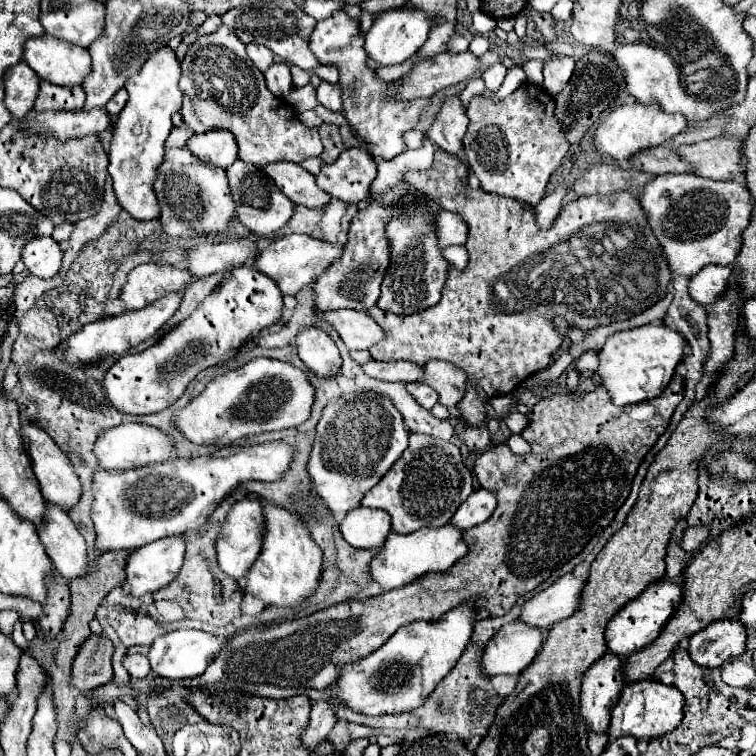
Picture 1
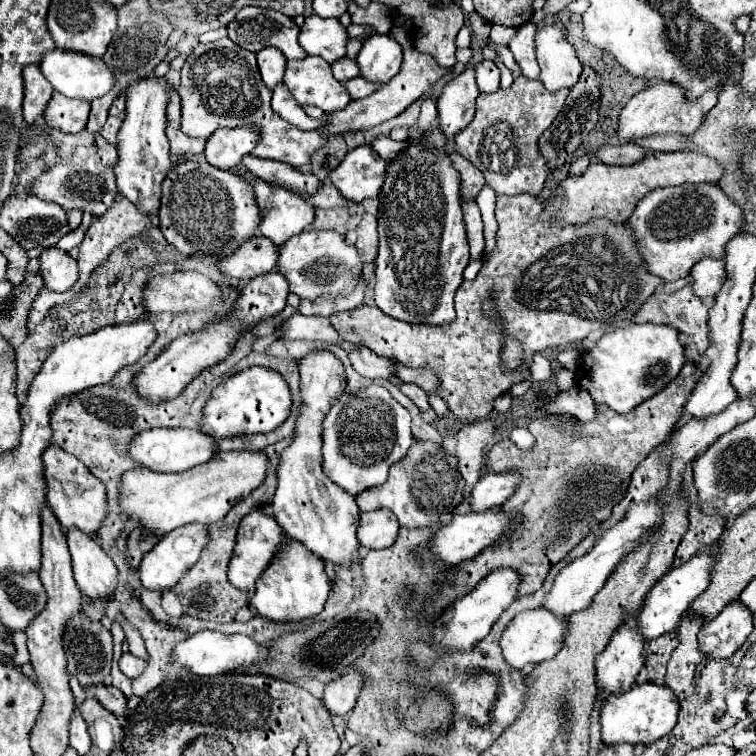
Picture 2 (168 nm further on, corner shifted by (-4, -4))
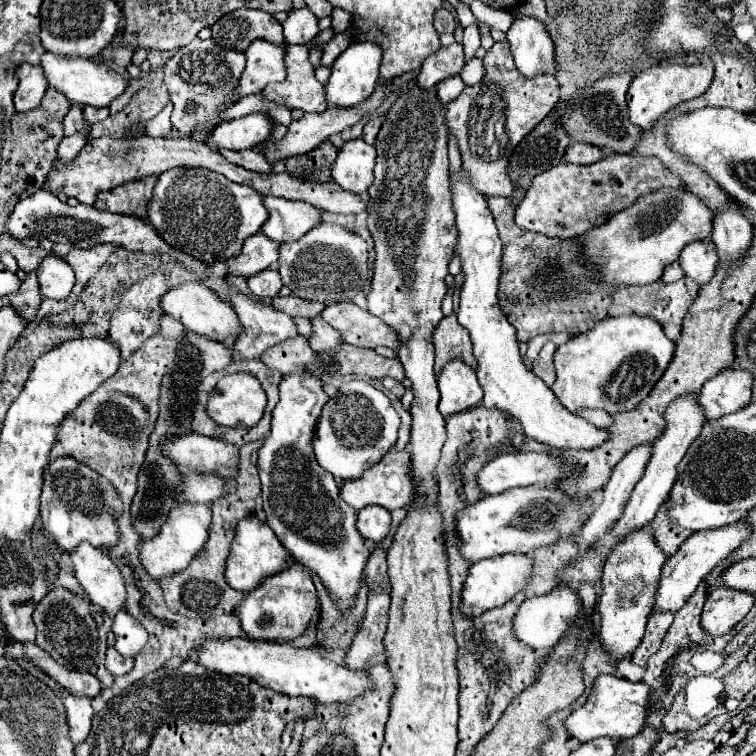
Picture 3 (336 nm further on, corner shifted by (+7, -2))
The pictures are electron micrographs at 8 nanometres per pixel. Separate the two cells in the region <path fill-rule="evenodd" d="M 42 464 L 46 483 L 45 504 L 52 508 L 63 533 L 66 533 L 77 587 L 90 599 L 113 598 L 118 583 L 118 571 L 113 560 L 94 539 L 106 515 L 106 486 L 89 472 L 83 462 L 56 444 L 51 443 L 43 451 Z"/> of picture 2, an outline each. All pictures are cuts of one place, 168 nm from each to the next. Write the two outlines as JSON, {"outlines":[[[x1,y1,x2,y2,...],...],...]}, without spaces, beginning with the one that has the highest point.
{"outlines":[[[51,443,43,451,42,464,46,483,45,504,52,508,63,533,70,528,78,528,88,536,95,537,106,515,106,486,89,472,83,462,56,444]],[[78,528,66,533,72,558,72,571,77,587,90,599,114,597,118,583,118,571,94,537]]]}

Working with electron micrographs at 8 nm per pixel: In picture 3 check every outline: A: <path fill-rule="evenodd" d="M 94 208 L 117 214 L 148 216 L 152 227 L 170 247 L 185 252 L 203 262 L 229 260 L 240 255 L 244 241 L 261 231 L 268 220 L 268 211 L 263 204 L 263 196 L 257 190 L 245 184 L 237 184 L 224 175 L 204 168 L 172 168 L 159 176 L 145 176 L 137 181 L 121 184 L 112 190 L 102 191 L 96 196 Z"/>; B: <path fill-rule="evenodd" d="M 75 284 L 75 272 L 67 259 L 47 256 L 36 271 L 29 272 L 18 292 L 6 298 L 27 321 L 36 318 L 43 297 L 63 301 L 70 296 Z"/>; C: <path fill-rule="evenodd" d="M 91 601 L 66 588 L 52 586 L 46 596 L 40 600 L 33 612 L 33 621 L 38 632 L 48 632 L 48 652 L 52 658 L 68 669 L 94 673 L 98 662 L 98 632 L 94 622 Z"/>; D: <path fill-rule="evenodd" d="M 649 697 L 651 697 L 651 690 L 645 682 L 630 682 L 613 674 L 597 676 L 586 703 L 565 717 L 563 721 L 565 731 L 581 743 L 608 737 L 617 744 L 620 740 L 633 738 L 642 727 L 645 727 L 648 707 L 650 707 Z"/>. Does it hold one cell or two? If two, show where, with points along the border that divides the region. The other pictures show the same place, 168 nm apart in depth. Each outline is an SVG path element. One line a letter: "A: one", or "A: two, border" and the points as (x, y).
A: two, border (158, 176), (151, 191), (151, 198), (146, 206), (147, 214)
B: two, border (36, 271), (39, 289), (43, 296)
C: one
D: one

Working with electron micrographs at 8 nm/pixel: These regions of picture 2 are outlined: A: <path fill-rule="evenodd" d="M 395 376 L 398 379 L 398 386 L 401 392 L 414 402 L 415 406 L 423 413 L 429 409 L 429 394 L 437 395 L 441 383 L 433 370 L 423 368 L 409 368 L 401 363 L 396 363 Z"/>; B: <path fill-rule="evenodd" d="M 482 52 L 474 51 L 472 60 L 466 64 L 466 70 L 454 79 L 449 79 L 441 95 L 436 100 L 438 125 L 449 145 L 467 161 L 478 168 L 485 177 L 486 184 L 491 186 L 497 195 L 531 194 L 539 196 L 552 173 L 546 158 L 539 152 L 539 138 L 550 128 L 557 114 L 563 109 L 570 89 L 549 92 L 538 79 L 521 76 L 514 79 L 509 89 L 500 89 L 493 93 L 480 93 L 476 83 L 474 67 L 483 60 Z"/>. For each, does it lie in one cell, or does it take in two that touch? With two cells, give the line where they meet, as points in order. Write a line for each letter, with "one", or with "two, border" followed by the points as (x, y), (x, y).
A: two, border (399, 382), (415, 383), (427, 393)
B: two, border (479, 92), (475, 98), (475, 111), (471, 121), (453, 139), (452, 144)

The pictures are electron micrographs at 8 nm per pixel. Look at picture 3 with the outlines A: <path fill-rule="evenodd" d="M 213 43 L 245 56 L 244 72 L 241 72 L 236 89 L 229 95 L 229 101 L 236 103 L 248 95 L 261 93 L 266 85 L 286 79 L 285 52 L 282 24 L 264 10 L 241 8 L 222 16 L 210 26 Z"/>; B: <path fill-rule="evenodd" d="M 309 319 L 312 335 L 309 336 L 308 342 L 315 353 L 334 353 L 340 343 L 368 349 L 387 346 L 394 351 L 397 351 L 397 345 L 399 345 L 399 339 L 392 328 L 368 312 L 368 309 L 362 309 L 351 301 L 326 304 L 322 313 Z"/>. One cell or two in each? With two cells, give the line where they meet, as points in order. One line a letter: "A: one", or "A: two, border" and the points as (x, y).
A: two, border (284, 43), (274, 43), (268, 39), (256, 38), (242, 52)
B: two, border (319, 315), (340, 336), (343, 342)

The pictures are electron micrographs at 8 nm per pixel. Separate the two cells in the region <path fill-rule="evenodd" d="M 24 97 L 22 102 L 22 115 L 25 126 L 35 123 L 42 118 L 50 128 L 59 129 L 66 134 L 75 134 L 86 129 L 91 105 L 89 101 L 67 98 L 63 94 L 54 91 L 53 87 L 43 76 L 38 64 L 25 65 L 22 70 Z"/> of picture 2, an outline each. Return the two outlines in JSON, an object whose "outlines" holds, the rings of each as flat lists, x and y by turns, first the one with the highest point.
{"outlines":[[[38,64,25,65,22,77,24,84,22,115,25,126,28,126,43,117,54,89,43,76]],[[54,91,42,119,50,128,59,129,66,134,75,134,86,129,90,111,89,101,67,98]]]}

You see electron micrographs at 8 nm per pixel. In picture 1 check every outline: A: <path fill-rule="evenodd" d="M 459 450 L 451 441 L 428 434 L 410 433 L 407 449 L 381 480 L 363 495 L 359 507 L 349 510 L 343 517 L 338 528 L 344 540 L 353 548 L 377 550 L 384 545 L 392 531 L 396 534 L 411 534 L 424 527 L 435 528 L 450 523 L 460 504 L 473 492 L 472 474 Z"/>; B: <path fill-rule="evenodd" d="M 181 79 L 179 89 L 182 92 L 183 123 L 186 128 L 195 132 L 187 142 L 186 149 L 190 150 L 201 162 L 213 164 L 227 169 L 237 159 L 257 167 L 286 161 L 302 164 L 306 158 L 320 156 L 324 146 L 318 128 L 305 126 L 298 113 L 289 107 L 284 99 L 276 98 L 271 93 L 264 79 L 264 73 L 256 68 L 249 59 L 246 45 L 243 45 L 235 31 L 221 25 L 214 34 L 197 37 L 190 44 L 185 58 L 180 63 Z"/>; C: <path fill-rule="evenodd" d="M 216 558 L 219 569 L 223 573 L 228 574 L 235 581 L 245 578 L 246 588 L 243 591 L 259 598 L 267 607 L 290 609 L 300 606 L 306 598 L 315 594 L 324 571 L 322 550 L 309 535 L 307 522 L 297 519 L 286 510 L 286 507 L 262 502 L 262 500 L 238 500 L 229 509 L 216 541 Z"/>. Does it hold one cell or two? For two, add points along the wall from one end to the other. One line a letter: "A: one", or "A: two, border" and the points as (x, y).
A: two, border (360, 504), (366, 507), (383, 509), (390, 518), (392, 530)
B: two, border (195, 135), (211, 128), (224, 128), (230, 131), (234, 135), (237, 144), (238, 158)
C: two, border (263, 502), (261, 507), (265, 518), (265, 530), (262, 535), (261, 548), (244, 577)

